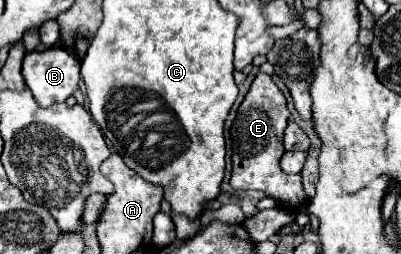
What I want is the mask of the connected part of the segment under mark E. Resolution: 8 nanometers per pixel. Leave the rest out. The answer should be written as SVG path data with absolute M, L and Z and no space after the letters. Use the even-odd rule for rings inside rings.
M259 73L251 83L249 93L239 105L237 117L231 127L233 141L233 173L229 185L233 189L257 189L277 199L281 207L295 211L301 203L307 203L307 197L301 187L301 175L285 175L279 169L279 159L285 153L283 149L283 131L287 127L289 111L283 93L277 89L273 79L265 73Z

